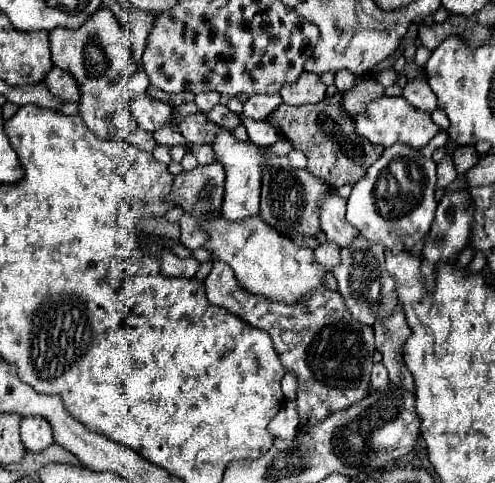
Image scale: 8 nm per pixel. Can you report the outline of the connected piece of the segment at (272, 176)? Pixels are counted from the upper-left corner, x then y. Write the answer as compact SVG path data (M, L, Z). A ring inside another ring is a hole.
M265 151L263 165L263 191L261 191L261 217L287 237L315 235L319 231L319 199L329 191L329 185L313 177L307 169L293 169L287 157L277 157Z

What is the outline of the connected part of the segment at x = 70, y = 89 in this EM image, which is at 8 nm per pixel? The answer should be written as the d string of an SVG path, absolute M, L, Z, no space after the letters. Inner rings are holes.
M53 67L45 75L45 83L49 85L51 93L61 97L63 101L79 103L79 83L75 81L75 77L71 77L71 73L67 73L67 71L59 69L59 67Z

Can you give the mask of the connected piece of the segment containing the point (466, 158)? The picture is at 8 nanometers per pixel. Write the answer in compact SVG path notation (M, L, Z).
M463 145L463 147L457 147L457 149L455 149L453 161L455 161L457 173L467 173L469 169L473 169L473 167L477 165L479 153L477 153L475 147L471 147L471 145Z

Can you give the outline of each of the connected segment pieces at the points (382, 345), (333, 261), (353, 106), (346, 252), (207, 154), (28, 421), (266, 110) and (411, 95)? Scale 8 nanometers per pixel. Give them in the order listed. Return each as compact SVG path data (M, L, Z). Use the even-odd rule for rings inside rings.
M395 309L395 313L387 317L387 321L379 321L379 325L373 325L373 333L375 333L377 351L383 355L383 365L389 371L391 383L397 383L413 391L413 375L407 369L401 355L403 341L411 335L403 311Z
M325 241L315 249L315 259L327 267L327 271L331 271L339 263L339 247L331 245L331 241Z
M365 77L351 91L345 91L343 107L345 107L345 111L349 115L357 115L357 113L361 113L367 107L369 101L381 97L383 91L385 89L373 77Z
M357 235L355 241L349 247L341 249L341 263L333 269L333 277L337 279L339 285L339 293L345 299L345 305L349 309L349 313L359 319L365 325L373 325L377 319L387 317L395 305L399 305L397 293L395 293L395 281L391 279L391 275L385 269L385 255L383 255L383 245L371 245L369 241L365 241L365 237ZM379 281L379 297L377 299L369 299L369 291L371 285Z
M193 145L191 147L191 151L193 151L193 155L197 157L197 161L203 165L207 165L207 163L213 163L215 161L215 155L213 155L213 147L209 147L209 145Z
M23 417L21 419L21 441L29 451L43 451L53 443L51 425L43 417Z
M273 93L273 95L251 95L245 101L245 105L243 105L243 115L263 121L279 105L281 105L281 95L279 93Z
M419 75L419 79L409 81L407 87L403 89L403 97L415 107L415 109L423 109L427 113L431 113L437 107L437 97L433 95L425 75Z

